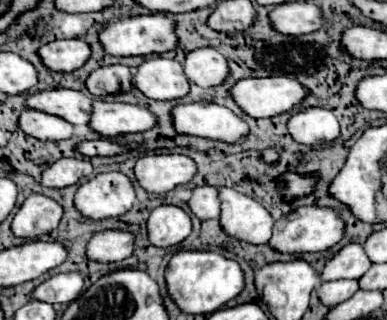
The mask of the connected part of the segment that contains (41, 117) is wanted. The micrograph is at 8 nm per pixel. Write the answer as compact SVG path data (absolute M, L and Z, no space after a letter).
M22 110L18 126L24 134L42 142L60 142L74 134L74 126L70 122L38 110Z

